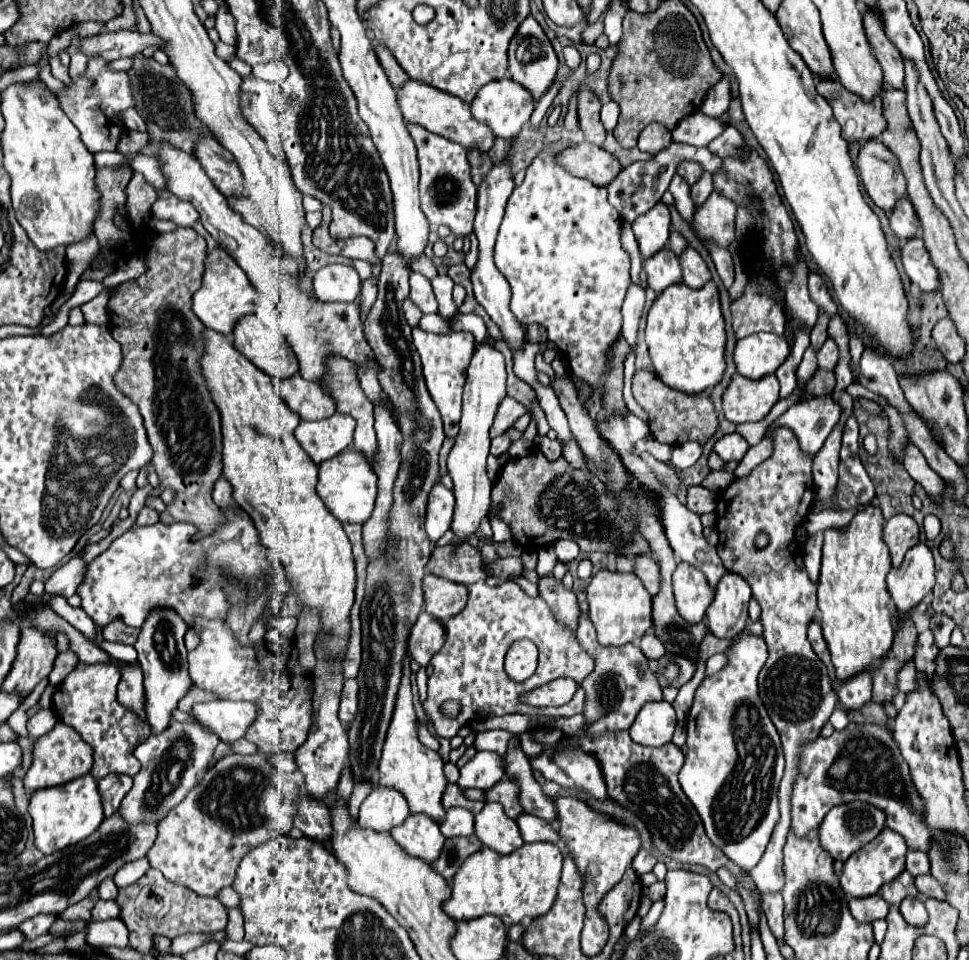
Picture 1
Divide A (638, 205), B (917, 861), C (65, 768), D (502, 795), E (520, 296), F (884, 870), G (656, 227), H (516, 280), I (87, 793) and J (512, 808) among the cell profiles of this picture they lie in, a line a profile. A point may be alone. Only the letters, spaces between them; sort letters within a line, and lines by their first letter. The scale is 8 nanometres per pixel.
A
B
C
D J
E H
F
G
I

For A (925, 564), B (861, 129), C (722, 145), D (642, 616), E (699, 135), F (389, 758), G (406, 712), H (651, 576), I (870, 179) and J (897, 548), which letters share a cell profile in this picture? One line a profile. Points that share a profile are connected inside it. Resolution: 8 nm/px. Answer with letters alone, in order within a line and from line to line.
A
B
C
D
E
F G
H
I
J

